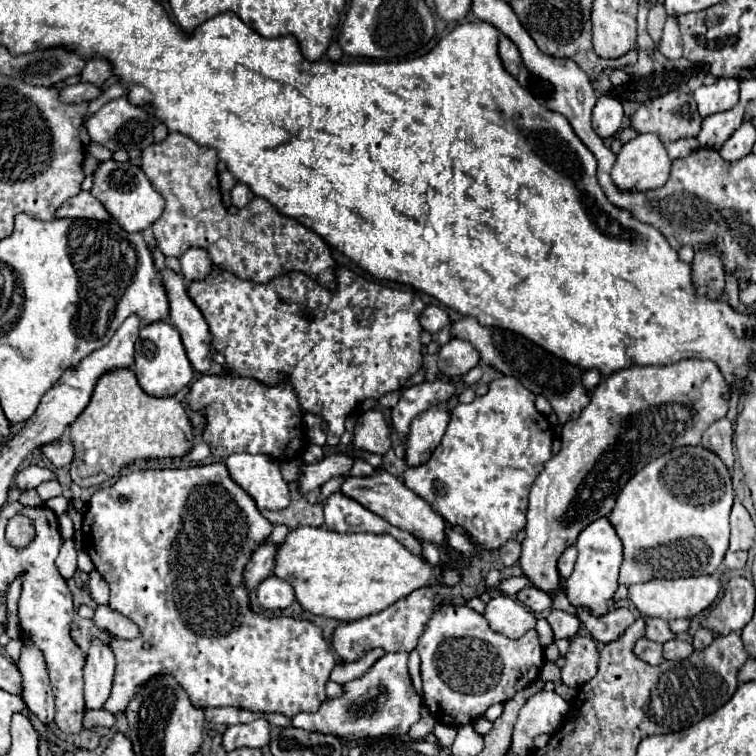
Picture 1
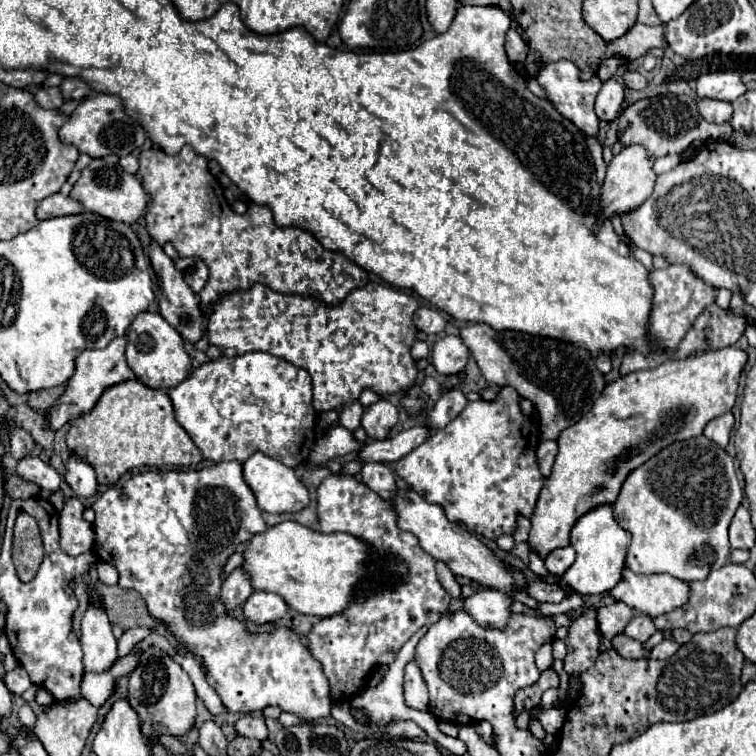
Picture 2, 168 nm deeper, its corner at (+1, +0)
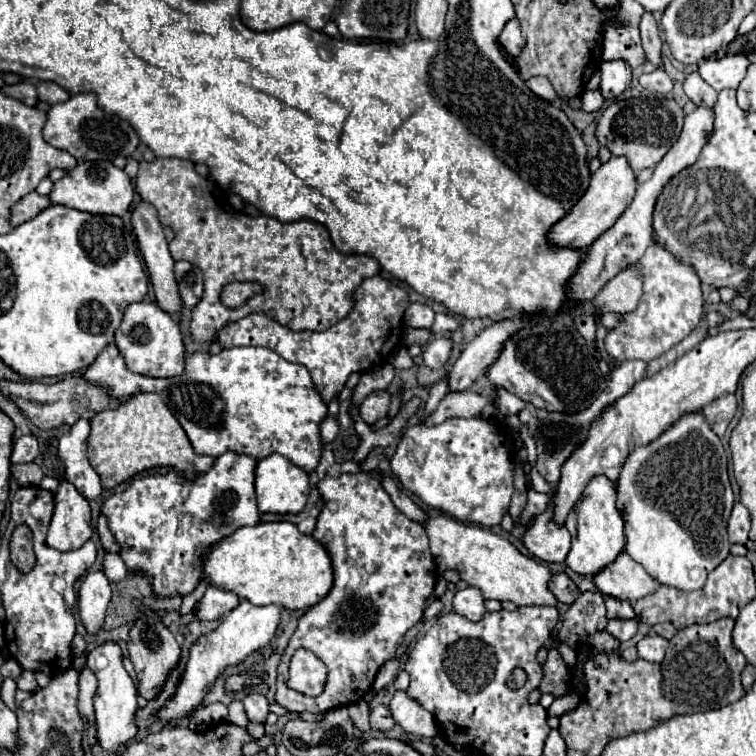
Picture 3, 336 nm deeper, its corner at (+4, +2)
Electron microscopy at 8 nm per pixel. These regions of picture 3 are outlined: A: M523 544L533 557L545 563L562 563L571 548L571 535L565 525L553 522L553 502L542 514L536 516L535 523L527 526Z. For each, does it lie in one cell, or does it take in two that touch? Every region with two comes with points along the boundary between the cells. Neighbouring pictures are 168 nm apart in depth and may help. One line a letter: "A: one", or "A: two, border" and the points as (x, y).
A: one

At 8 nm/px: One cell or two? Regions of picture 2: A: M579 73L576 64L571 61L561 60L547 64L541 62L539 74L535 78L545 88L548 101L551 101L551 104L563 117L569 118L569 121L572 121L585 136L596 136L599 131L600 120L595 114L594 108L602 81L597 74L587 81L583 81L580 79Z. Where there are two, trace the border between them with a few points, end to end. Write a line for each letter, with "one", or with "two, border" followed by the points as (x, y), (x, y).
A: one

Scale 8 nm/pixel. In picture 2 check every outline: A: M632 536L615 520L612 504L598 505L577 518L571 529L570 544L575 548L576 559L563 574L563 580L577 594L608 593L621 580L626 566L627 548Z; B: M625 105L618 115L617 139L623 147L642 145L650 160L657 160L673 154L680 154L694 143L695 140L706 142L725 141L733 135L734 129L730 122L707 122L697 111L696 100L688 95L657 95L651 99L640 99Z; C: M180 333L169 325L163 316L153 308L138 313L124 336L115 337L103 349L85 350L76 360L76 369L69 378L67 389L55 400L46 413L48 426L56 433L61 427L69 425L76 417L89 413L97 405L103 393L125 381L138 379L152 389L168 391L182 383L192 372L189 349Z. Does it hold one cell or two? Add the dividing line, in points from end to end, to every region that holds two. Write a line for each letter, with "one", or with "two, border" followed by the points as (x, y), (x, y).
A: one
B: one
C: two, border (124, 336), (124, 356), (136, 377)

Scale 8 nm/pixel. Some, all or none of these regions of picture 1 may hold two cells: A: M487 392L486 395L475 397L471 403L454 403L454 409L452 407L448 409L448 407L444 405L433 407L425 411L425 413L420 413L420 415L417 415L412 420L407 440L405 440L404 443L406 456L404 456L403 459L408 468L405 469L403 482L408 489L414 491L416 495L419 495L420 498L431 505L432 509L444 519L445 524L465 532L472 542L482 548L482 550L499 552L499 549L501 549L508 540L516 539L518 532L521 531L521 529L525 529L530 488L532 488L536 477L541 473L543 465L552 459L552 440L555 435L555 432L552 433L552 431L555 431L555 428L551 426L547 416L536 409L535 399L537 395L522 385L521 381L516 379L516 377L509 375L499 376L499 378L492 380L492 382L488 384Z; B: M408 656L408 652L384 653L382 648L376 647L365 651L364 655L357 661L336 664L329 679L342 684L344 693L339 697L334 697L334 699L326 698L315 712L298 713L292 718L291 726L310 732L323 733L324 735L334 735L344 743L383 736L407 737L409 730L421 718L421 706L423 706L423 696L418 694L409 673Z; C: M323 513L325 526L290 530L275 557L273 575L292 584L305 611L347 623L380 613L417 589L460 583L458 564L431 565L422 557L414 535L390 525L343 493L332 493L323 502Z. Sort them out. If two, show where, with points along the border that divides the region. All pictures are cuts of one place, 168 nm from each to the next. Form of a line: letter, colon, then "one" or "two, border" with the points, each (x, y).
A: two, border (450, 409), (443, 435), (429, 457), (422, 464), (408, 468)
B: two, border (383, 652), (360, 676), (347, 680), (342, 684)
C: two, border (324, 526), (338, 532), (366, 531), (387, 533), (421, 556)

